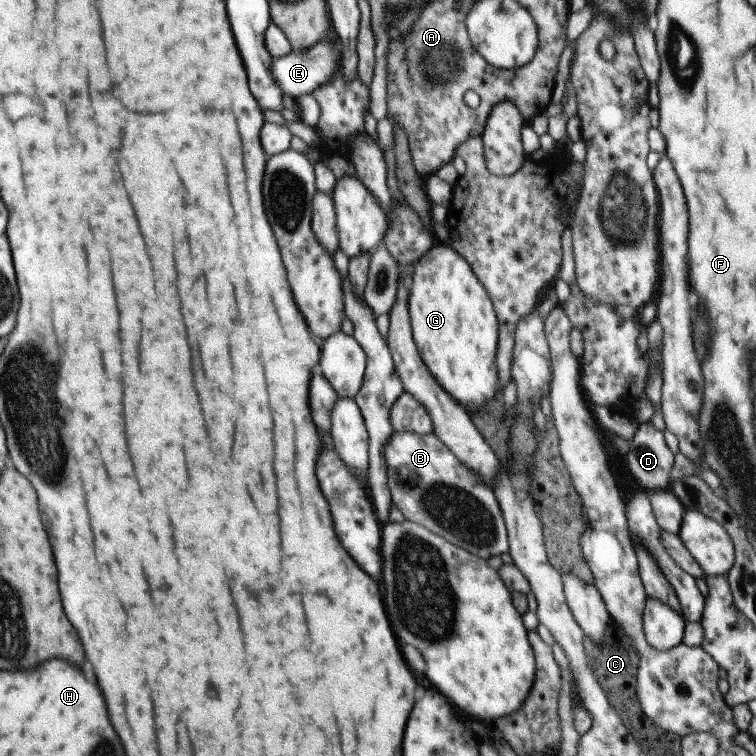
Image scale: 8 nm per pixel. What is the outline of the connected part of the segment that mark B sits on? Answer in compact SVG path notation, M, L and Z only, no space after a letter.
M415 432L392 433L385 446L385 459L387 462L387 476L391 492L391 502L401 510L406 519L418 522L432 530L434 534L446 538L450 544L456 544L480 558L492 558L509 552L507 528L502 516L502 511L494 490L486 488L486 482L462 466L462 462L450 452L442 440L438 440L434 433L419 435Z

